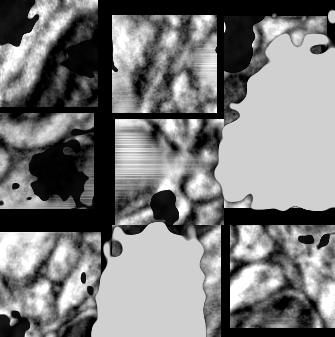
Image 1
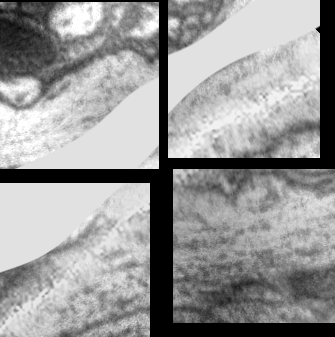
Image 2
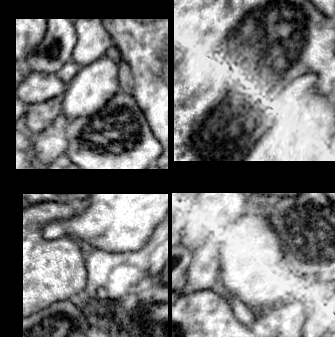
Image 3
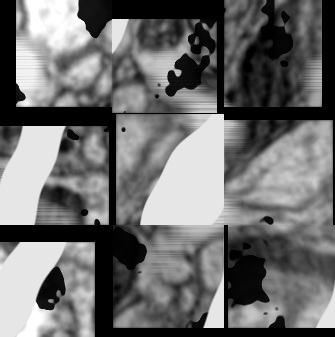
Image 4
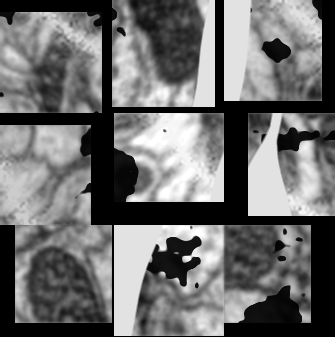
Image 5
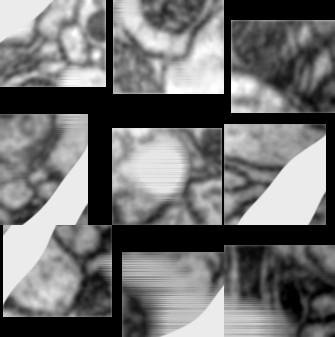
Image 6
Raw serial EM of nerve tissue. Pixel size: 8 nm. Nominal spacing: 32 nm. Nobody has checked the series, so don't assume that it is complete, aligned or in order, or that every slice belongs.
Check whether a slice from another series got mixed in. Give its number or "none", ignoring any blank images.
2

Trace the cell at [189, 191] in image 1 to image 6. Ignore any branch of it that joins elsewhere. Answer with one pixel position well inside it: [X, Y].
[75, 51]

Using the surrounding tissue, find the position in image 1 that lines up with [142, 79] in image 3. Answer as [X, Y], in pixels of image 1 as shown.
[313, 278]

